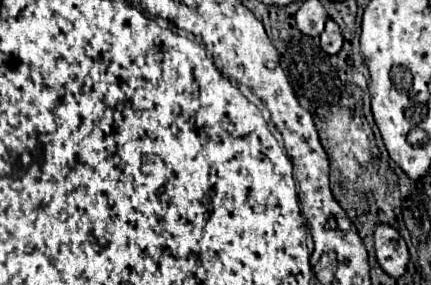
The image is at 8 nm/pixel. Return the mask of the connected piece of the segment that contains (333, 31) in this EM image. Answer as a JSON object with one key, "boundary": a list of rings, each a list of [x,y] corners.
{"boundary":[[[328,19],[326,21],[326,29],[322,31],[322,35],[320,35],[320,47],[328,53],[328,55],[336,55],[338,51],[340,51],[340,47],[342,47],[342,31],[340,31],[340,27],[332,21],[332,19]]]}

